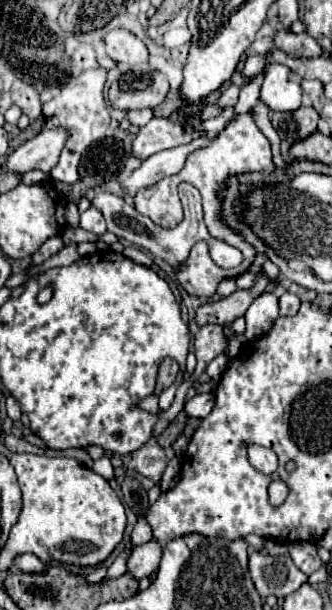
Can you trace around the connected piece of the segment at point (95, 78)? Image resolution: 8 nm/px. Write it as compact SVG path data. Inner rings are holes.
M95 68L95 70L83 72L77 80L71 80L69 84L65 84L63 90L53 96L53 100L49 100L41 106L41 114L45 118L43 128L65 128L67 130L67 142L63 146L59 162L49 172L51 178L55 178L59 182L65 182L65 184L77 182L77 178L79 178L77 168L79 168L81 154L87 150L87 146L91 142L102 140L108 134L111 116L110 107L105 98L107 72L109 70L105 70L105 68Z

